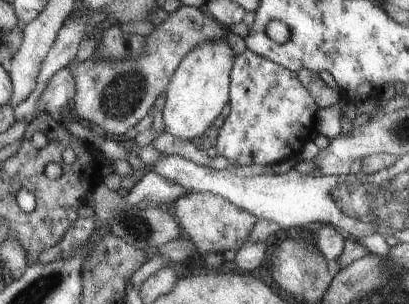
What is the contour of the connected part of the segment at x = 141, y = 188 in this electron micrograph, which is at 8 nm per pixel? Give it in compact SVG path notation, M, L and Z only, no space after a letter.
M150 170L136 182L129 190L129 194L123 198L126 205L130 207L137 206L143 200L152 200L153 203L159 206L169 207L169 204L172 205L179 197L187 193L193 192L176 182L164 179L164 176Z

